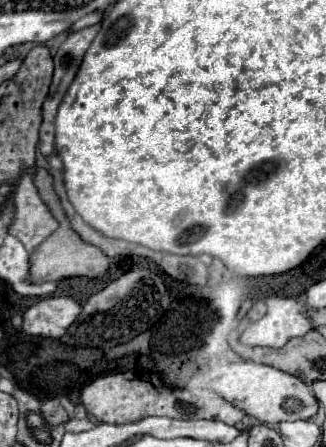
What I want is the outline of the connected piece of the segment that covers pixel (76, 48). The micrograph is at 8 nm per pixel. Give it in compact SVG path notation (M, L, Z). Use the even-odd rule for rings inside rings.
M100 23L86 27L82 31L70 33L68 39L58 49L58 53L54 55L54 79L50 85L50 95L46 97L44 107L42 107L44 121L42 121L42 129L40 129L40 147L38 147L44 157L56 153L56 149L54 149L54 119L56 119L58 107L60 107L62 97L66 95L70 83L74 81L74 77L82 65L82 59L84 59L90 43L94 41L98 31L100 31Z

